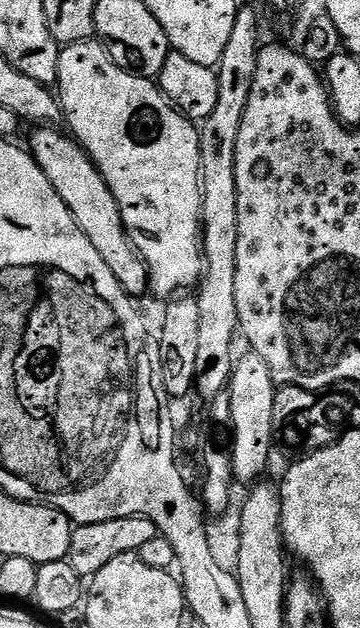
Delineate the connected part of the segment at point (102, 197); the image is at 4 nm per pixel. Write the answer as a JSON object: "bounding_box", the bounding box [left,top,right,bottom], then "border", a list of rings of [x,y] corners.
{"bounding_box":[30,127,149,299],"border":[[[36,127],[32,133],[32,145],[30,152],[32,158],[42,167],[46,179],[50,179],[50,187],[58,191],[58,199],[66,203],[70,215],[74,215],[74,223],[94,243],[94,251],[102,255],[106,267],[114,271],[114,279],[133,299],[140,299],[145,292],[149,292],[148,265],[140,257],[140,253],[132,246],[132,240],[128,238],[126,227],[122,223],[122,211],[118,207],[118,199],[114,199],[114,191],[102,179],[97,171],[92,158],[80,148],[79,144],[71,136],[62,134],[56,127]]]}

